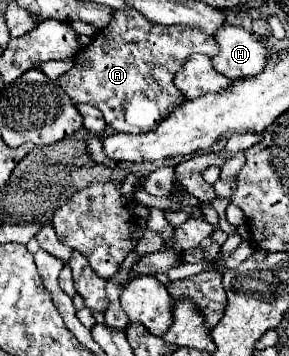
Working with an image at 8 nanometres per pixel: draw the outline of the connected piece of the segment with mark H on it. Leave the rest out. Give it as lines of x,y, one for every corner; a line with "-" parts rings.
226,23
216,31
214,39
220,51
210,61
212,67
224,77
234,81
240,77
258,75
266,67
270,55
268,45
244,27
232,27

